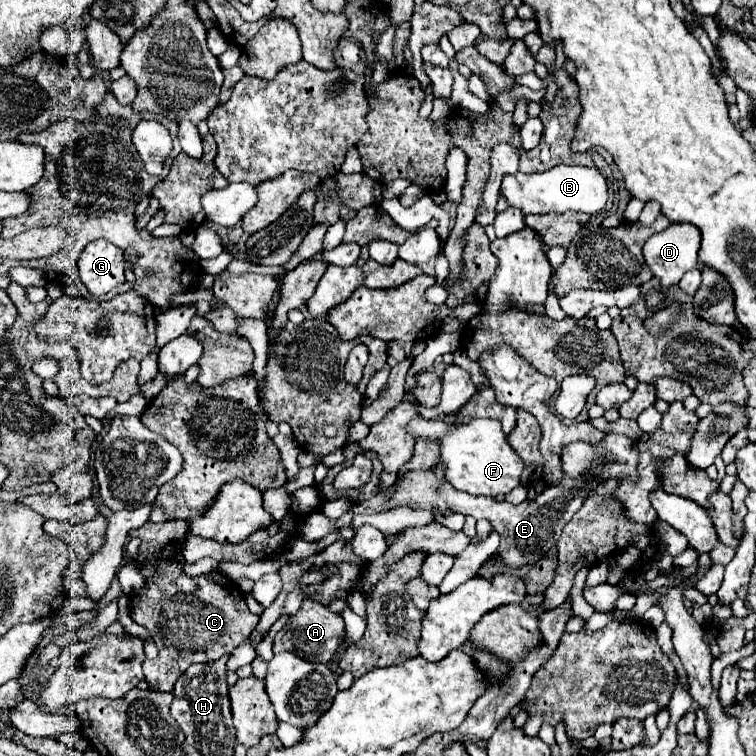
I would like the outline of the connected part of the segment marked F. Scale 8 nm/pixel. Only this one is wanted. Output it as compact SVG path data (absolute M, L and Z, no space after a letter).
M414 418L408 424L408 432L416 438L432 438L442 440L442 462L448 466L448 482L474 496L498 496L508 494L512 488L522 486L522 472L526 468L524 460L516 454L516 450L508 444L506 434L498 420L472 420L470 424L462 424L460 428L446 426L444 422Z

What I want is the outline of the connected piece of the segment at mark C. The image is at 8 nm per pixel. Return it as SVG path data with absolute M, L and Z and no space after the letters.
M176 560L174 564L162 564L162 568L166 568L162 576L148 580L148 588L132 596L132 620L148 628L158 646L158 658L144 662L150 688L172 692L174 682L190 664L218 660L246 642L260 616L248 610L244 592L222 572L188 576L182 562Z

